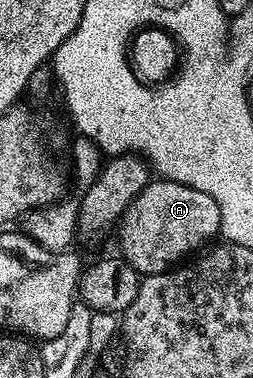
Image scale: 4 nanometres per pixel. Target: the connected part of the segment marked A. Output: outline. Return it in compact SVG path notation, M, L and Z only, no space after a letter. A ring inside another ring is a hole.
M150 180L134 196L132 203L121 214L118 223L119 229L119 257L123 258L125 262L129 262L135 268L136 273L141 276L161 274L163 270L170 270L181 260L195 255L201 247L215 239L212 237L220 234L220 213L218 204L214 204L214 200L210 196L206 196L206 192L198 192L198 188L190 188L186 184L167 180Z

